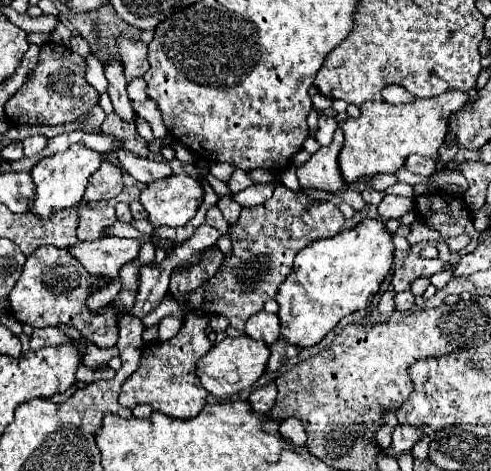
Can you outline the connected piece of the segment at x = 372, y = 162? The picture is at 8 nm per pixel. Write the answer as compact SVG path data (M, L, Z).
M447 91L439 97L431 99L417 99L415 103L407 105L389 105L381 103L367 103L361 107L359 119L347 119L341 123L345 131L345 145L339 153L339 171L345 183L361 183L367 185L367 177L377 177L381 173L395 173L405 165L405 159L411 153L429 155L437 159L437 149L441 147L445 133L449 129L449 119L453 113L467 105L469 97L461 91Z

